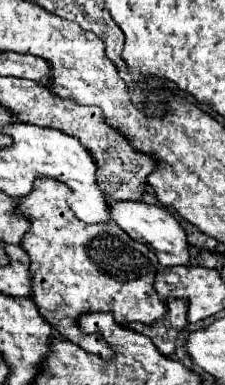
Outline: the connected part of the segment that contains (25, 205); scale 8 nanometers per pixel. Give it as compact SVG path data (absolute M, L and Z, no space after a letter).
M42 176L36 180L34 192L18 200L22 214L32 218L32 228L22 240L30 256L30 272L34 274L32 298L46 322L52 324L62 338L102 360L112 360L114 352L104 342L102 334L84 334L78 326L78 318L86 312L112 312L118 324L152 324L164 318L166 302L154 290L154 264L158 264L158 258L148 246L132 240L116 222L84 224L74 218L68 196L68 186Z

